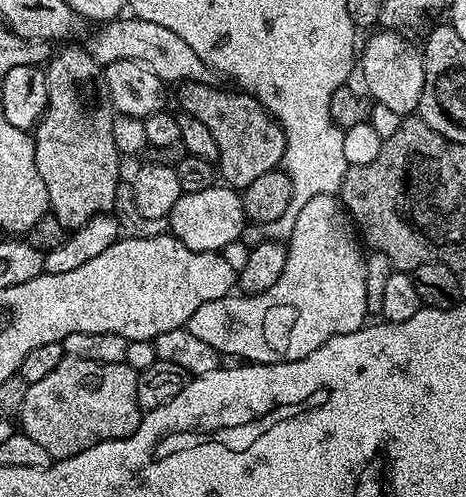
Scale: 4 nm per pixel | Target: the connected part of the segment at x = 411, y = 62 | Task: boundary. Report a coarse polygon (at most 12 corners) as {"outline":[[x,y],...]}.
{"outline":[[395,29],[372,32],[359,62],[366,92],[407,117],[424,61]]}

